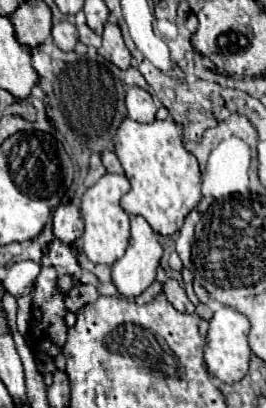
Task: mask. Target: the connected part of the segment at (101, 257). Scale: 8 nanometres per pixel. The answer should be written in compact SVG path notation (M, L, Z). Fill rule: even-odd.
M106 173L82 195L80 209L82 209L82 217L84 217L84 225L86 225L84 251L90 261L112 265L114 261L118 261L124 255L124 251L128 247L128 239L130 239L130 215L120 207L120 197L128 191L130 191L130 183L128 183L126 175Z

